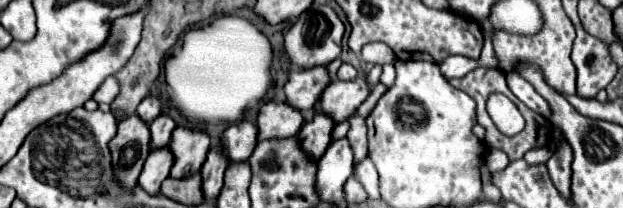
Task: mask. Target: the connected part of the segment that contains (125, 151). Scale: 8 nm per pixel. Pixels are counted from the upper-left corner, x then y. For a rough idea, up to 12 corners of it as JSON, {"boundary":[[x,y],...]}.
{"boundary":[[132,114],[110,140],[114,174],[134,188],[150,126]]}

